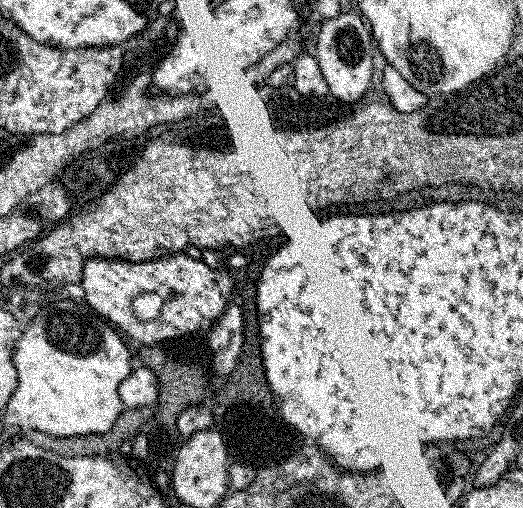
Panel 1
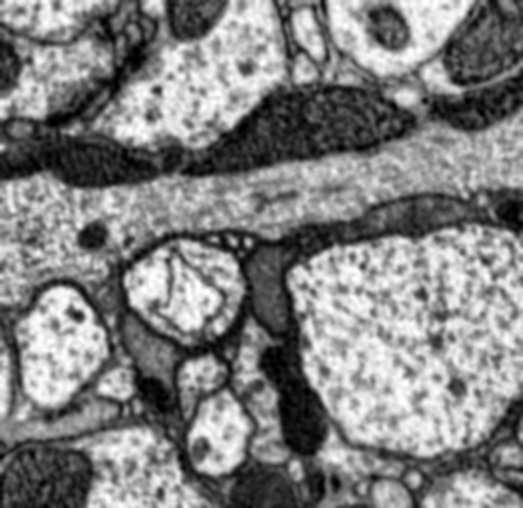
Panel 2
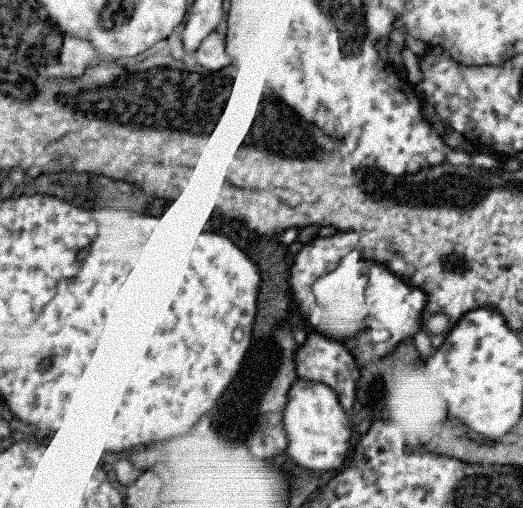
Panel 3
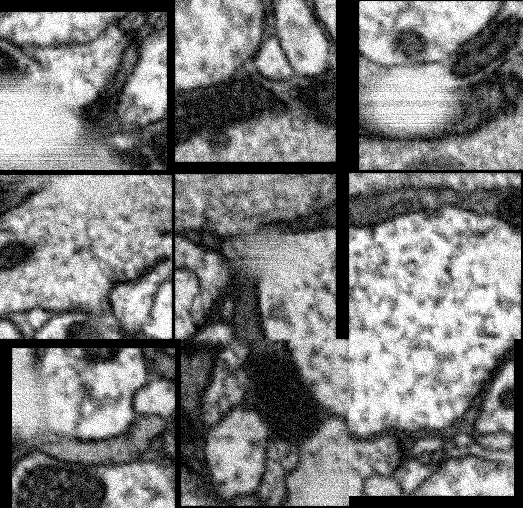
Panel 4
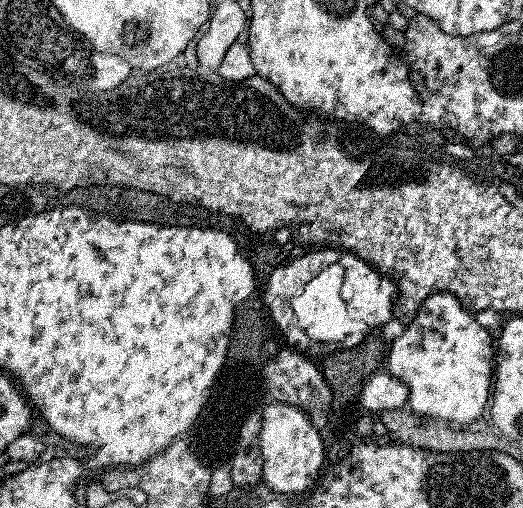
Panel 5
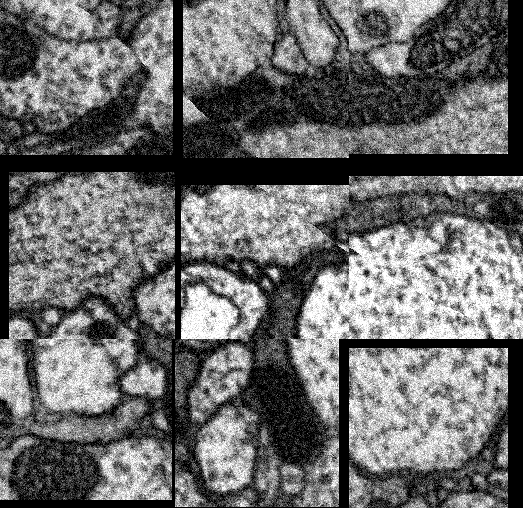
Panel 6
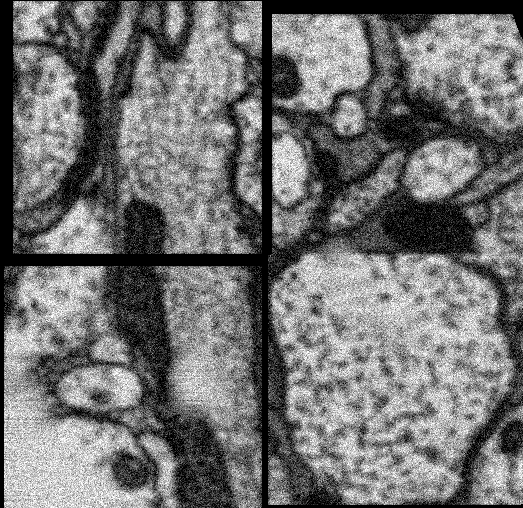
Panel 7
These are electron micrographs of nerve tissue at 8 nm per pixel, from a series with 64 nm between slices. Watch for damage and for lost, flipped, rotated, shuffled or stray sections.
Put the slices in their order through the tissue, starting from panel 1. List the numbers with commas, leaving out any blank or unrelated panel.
1, 7, 4, 6, 5, 3, 2

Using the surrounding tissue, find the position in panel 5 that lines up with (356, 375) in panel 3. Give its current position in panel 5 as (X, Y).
(333, 396)

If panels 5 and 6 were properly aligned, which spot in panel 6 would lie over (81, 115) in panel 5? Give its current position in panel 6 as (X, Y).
(423, 101)

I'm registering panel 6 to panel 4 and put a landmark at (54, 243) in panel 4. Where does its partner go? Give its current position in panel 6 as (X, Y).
(74, 239)

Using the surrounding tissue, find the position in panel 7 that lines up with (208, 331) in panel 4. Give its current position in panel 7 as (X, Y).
(337, 206)

